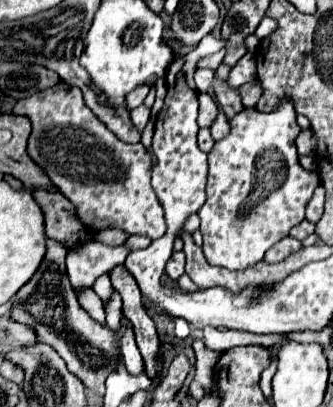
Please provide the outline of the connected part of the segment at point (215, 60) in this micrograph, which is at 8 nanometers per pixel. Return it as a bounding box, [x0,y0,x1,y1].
[197,49,226,70]

